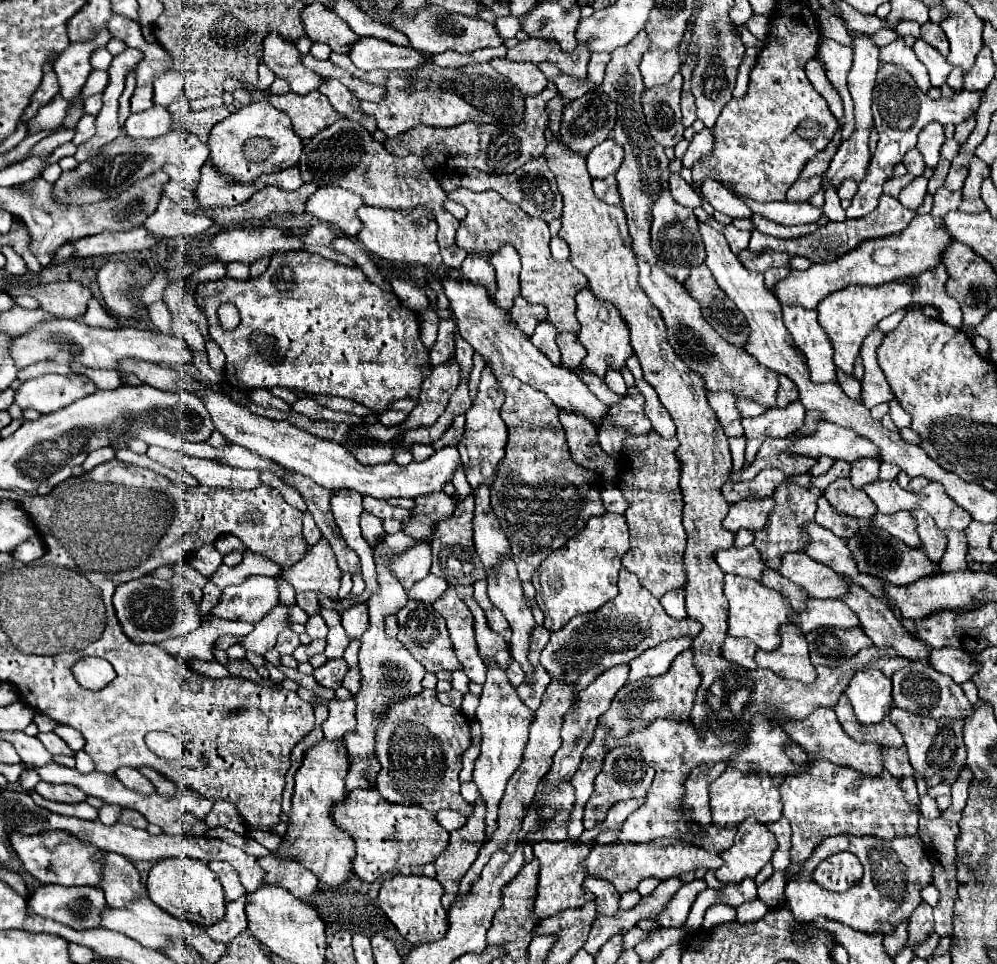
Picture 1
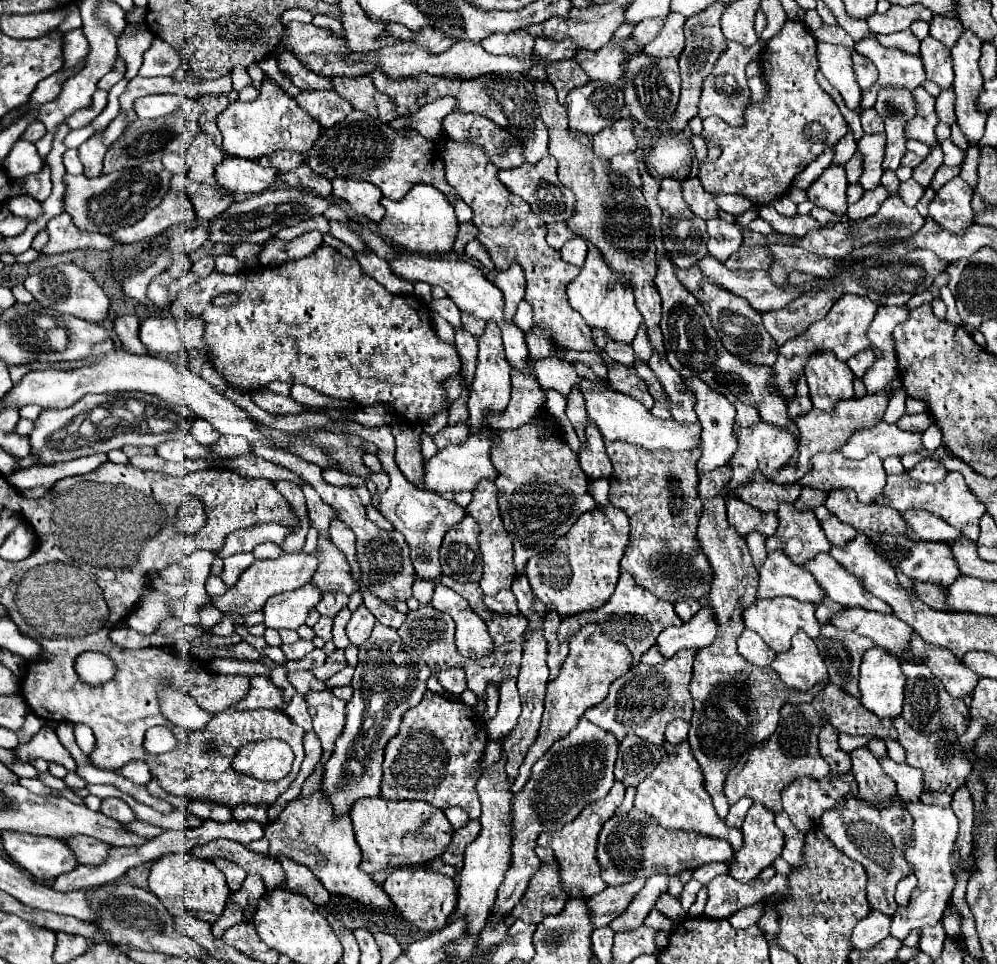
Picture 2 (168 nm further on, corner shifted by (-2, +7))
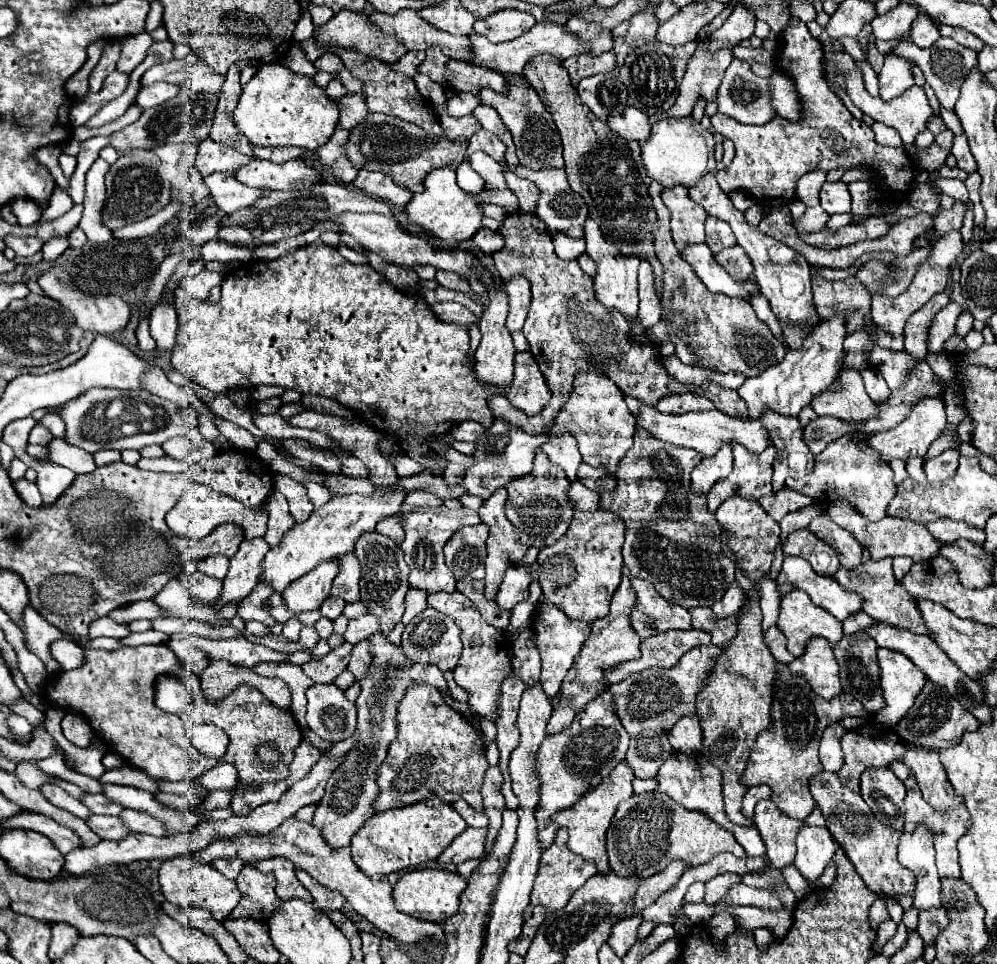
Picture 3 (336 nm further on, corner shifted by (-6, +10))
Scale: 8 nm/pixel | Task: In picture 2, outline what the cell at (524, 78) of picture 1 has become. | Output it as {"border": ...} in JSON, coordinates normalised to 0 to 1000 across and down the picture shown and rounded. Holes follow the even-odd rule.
{"border":[[[517,31],[511,35],[492,35],[488,39],[482,41],[482,48],[490,54],[490,56],[513,56],[513,58],[533,58],[535,54],[535,46],[537,39],[529,35],[529,31]]]}

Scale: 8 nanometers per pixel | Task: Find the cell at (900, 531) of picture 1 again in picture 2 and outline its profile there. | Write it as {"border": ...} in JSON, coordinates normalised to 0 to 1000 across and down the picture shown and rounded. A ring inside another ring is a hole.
{"border":[[[910,529],[906,531],[906,537],[910,539],[910,544],[914,546],[914,554],[920,560],[944,560],[944,562],[956,562],[960,558],[964,558],[966,554],[952,546],[948,539],[940,537],[938,533],[930,531],[930,529]]]}

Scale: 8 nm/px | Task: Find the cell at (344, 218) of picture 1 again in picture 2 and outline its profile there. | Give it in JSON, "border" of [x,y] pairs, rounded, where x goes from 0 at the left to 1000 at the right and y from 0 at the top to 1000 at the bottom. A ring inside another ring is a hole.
{"border":[[[346,185],[334,187],[334,201],[346,207],[356,220],[368,224],[372,230],[380,230],[386,224],[386,216],[380,212],[384,201],[370,189],[356,189]]]}

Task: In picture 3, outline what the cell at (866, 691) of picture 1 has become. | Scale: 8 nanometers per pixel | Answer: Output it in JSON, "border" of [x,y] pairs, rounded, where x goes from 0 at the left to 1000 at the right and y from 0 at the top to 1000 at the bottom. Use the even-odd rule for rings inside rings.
{"border":[[[882,673],[880,686],[888,733],[882,735],[876,746],[884,752],[894,754],[906,746],[906,742],[916,731],[918,723],[928,711],[928,700],[914,688],[914,684],[894,673]]]}

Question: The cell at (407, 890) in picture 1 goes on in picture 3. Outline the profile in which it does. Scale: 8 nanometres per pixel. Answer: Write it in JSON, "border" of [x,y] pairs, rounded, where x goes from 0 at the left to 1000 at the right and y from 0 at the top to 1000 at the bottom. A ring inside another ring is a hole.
{"border":[[[414,901],[400,910],[400,914],[394,920],[394,933],[396,941],[404,947],[410,947],[424,955],[444,957],[446,953],[454,951],[460,943],[460,930],[462,924],[466,924],[466,912],[450,901]]]}

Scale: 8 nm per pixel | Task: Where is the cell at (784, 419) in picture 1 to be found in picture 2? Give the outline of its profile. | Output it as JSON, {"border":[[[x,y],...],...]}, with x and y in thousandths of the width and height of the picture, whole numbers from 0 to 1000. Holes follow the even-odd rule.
{"border":[[[761,438],[753,444],[743,444],[743,442],[737,442],[737,454],[741,459],[741,465],[739,469],[735,471],[735,475],[731,477],[731,483],[733,483],[733,498],[729,500],[727,504],[727,510],[731,515],[735,515],[735,508],[739,508],[741,504],[745,502],[753,502],[755,500],[755,492],[763,492],[767,498],[773,498],[779,488],[795,473],[795,469],[799,467],[799,461],[797,461],[797,454],[795,450],[791,450],[789,446],[781,444],[781,442],[773,442],[773,440],[767,440],[767,438]]]}

